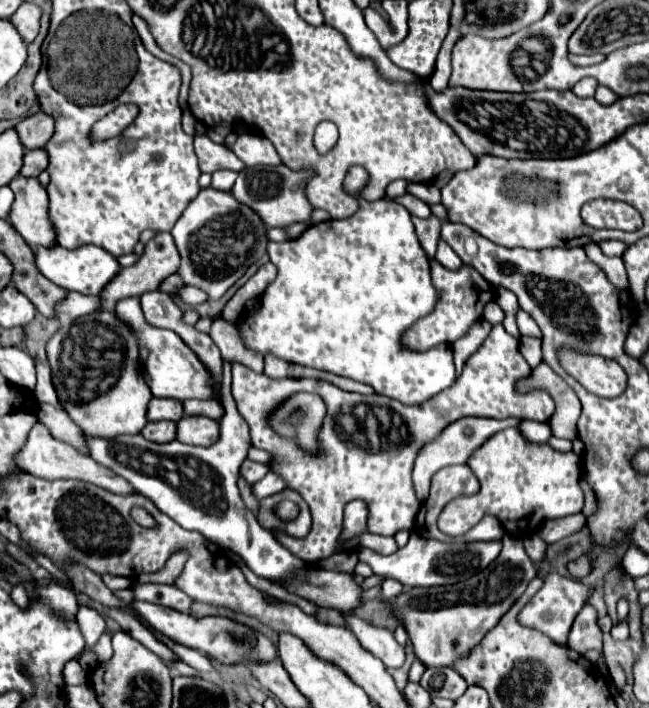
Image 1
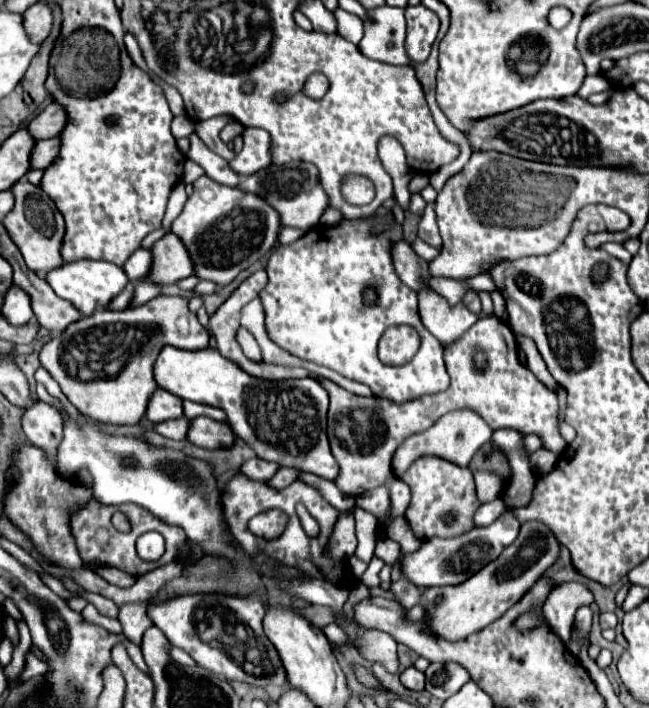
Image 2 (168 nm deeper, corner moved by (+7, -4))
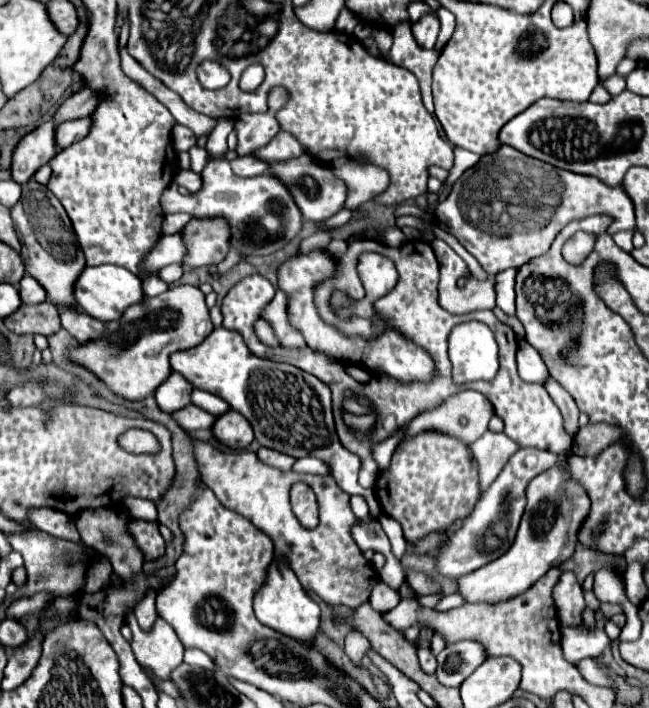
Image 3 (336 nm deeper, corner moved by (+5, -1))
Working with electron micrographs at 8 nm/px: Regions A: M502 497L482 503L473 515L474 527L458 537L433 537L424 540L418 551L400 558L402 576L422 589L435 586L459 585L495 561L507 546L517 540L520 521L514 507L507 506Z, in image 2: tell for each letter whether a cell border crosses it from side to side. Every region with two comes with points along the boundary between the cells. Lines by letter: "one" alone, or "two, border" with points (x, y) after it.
A: two, border (507, 507), (489, 524), (474, 526)

